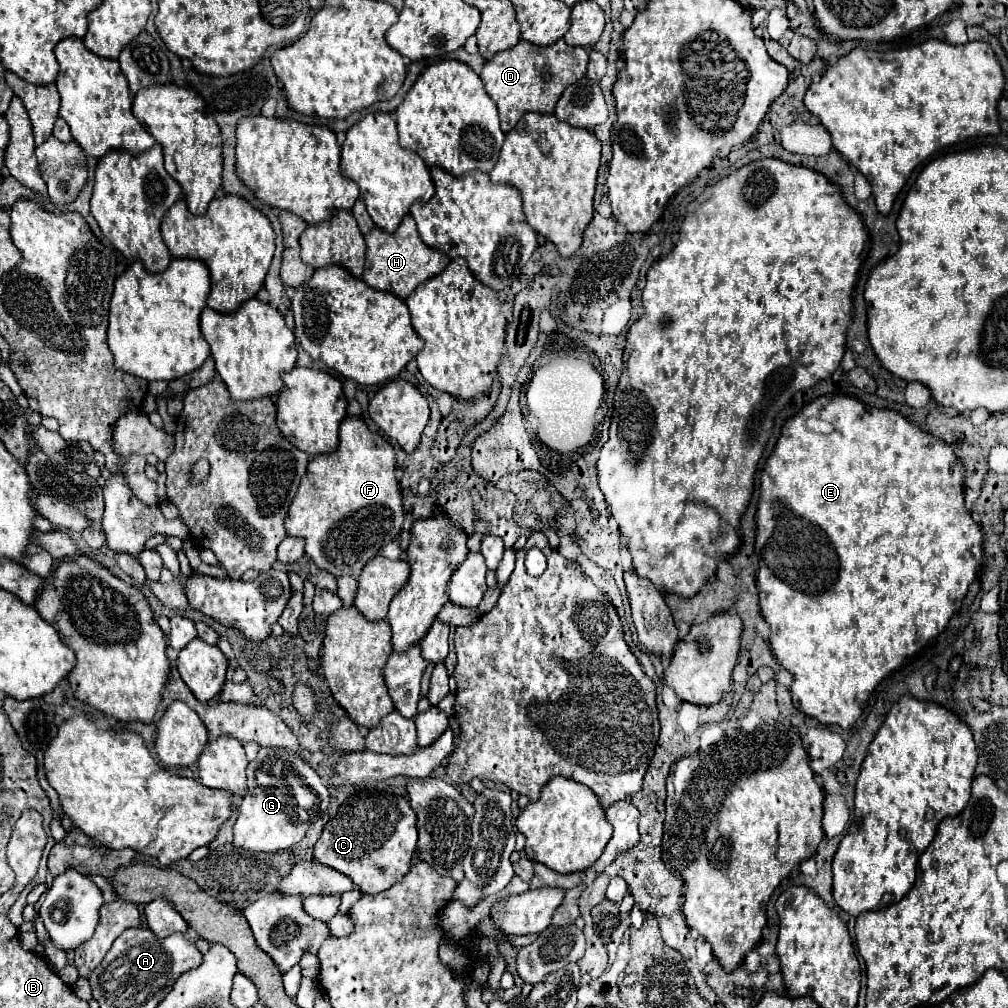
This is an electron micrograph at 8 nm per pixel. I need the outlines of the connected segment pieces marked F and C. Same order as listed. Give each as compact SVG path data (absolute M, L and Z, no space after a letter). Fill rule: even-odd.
M345 418L339 428L339 448L333 454L321 454L309 462L307 474L303 476L285 518L287 534L305 540L305 554L321 570L331 572L335 578L343 574L359 578L363 566L373 560L385 544L395 540L401 526L403 504L395 478L395 450L381 434L371 432L361 418Z
M361 790L361 792L353 794L351 798L347 798L339 806L337 816L325 824L325 830L313 848L313 858L319 864L329 866L329 868L345 874L347 878L351 878L351 882L363 894L379 894L379 892L391 888L393 884L397 884L399 880L403 880L403 876L411 868L411 858L417 848L415 820L417 820L417 816L411 810L407 798L395 796L389 792L381 792L381 790Z

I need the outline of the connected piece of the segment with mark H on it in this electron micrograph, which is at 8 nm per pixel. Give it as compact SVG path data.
M411 214L403 218L403 222L393 234L383 232L381 228L373 228L369 234L365 234L365 244L367 244L367 258L365 258L363 282L375 290L393 292L401 300L405 300L419 284L443 272L443 268L447 268L449 264L447 256L435 252L433 248L427 248L421 242Z

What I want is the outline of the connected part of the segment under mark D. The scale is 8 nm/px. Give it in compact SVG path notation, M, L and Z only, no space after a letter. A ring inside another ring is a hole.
M521 40L515 48L495 54L493 60L485 62L481 80L487 94L495 100L501 118L501 130L507 134L527 112L553 114L555 104L563 90L585 76L587 72L587 50L581 46L567 46L565 40L559 40L551 46L535 46Z

